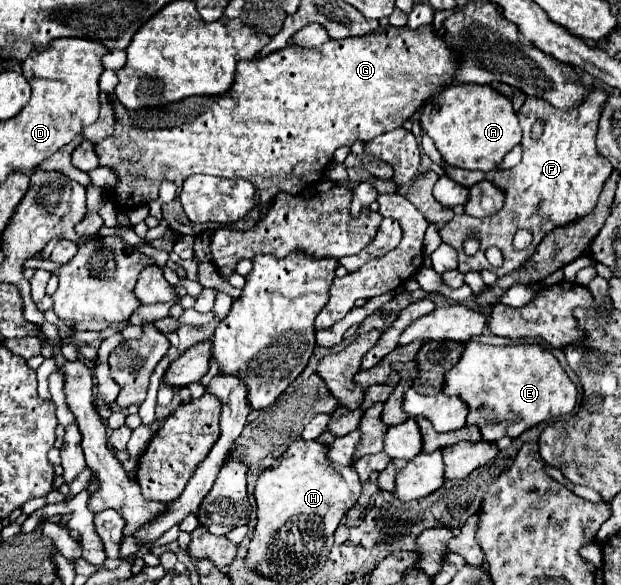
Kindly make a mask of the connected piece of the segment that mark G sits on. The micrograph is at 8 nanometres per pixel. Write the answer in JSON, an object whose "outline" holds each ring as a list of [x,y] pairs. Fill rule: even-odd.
{"outline":[[[386,26],[364,38],[328,40],[322,48],[286,46],[266,58],[240,64],[236,84],[228,96],[192,96],[184,102],[164,106],[154,114],[146,110],[128,112],[116,102],[114,134],[94,148],[100,156],[100,166],[110,166],[120,178],[114,188],[116,204],[148,204],[158,198],[158,188],[164,180],[182,186],[192,174],[246,178],[261,195],[261,203],[249,212],[246,221],[242,220],[241,230],[247,231],[258,222],[261,209],[282,191],[282,186],[296,188],[292,194],[300,194],[302,186],[308,188],[304,176],[316,174],[318,182],[332,162],[336,148],[352,146],[358,140],[366,144],[378,134],[400,128],[434,92],[454,84],[458,68],[456,50],[448,46],[444,36],[436,34],[434,26],[420,26],[416,30]]]}

